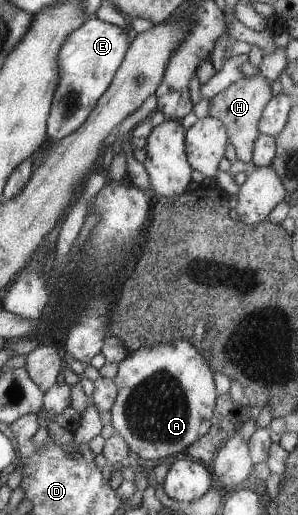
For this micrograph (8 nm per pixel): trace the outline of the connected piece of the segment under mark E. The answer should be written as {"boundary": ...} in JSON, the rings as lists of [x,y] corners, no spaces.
{"boundary":[[[96,18],[87,19],[64,40],[56,54],[57,84],[52,96],[47,135],[60,141],[77,130],[96,107],[96,102],[110,85],[117,67],[129,48],[126,29]]]}

